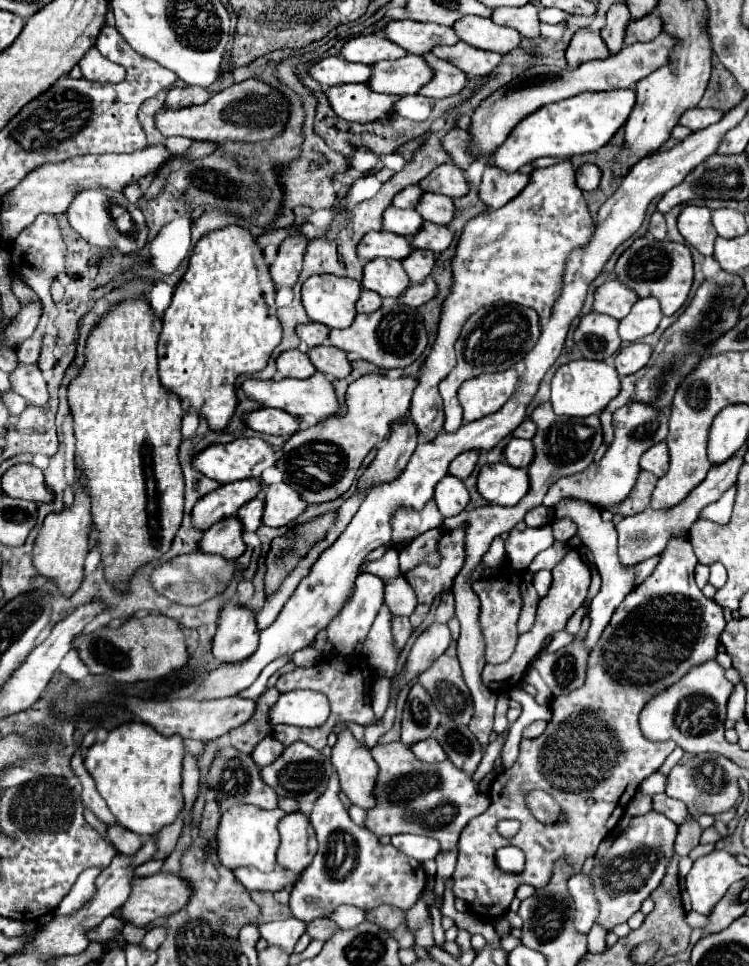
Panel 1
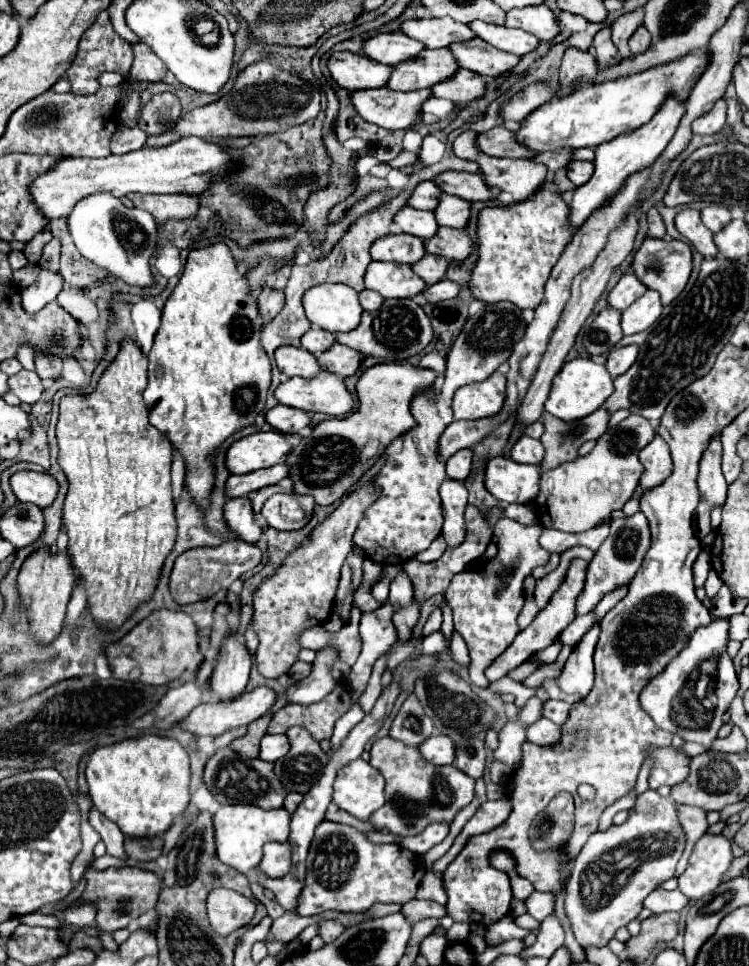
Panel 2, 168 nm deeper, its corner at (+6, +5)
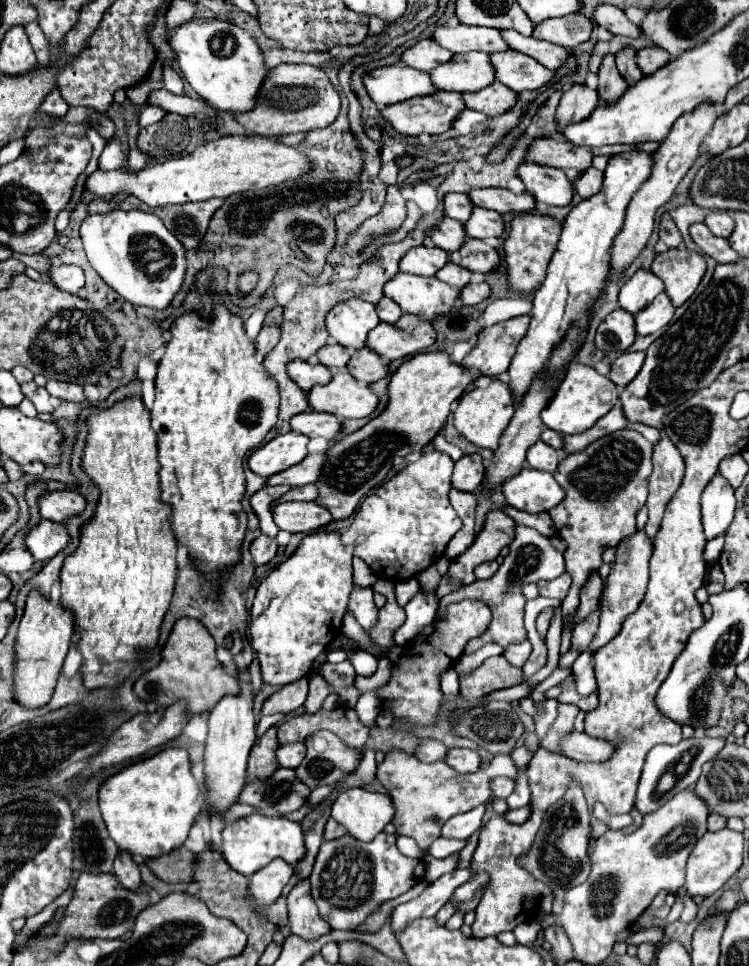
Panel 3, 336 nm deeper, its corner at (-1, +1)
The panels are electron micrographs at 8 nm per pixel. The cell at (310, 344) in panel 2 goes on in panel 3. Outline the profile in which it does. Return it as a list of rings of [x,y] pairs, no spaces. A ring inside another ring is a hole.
[[[328,344],[328,346],[322,348],[322,352],[316,354],[318,362],[328,366],[328,368],[344,368],[350,362],[352,356],[354,356],[354,350],[352,348],[344,348],[340,344],[332,344],[332,346]]]

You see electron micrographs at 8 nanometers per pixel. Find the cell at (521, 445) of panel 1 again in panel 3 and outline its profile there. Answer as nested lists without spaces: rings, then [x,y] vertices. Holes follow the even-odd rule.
[[[538,440],[534,446],[530,446],[526,462],[528,462],[528,466],[532,466],[536,470],[554,472],[558,468],[558,454],[556,454],[556,450],[552,446]]]

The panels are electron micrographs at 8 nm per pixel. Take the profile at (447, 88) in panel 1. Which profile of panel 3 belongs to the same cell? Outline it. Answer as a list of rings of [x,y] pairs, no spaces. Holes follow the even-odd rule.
[[[498,80],[494,84],[490,84],[488,88],[484,88],[482,92],[462,94],[462,98],[470,110],[484,112],[486,116],[502,116],[518,102],[518,94],[512,92],[510,88],[506,88]]]

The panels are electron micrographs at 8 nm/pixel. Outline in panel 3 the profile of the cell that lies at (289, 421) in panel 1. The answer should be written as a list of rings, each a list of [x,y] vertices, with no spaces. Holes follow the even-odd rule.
[[[304,412],[304,414],[296,414],[290,420],[290,426],[294,432],[300,432],[308,438],[326,438],[328,442],[334,440],[334,436],[342,430],[342,422],[338,422],[336,416],[326,414],[326,412]]]

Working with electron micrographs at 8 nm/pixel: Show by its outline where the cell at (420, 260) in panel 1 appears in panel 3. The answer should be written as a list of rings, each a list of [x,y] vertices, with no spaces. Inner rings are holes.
[[[448,262],[448,264],[442,268],[442,272],[436,274],[436,278],[442,280],[442,282],[446,282],[446,284],[450,284],[450,286],[454,286],[454,288],[464,288],[464,286],[472,280],[472,272],[470,272],[470,270],[464,270],[464,268],[458,266],[458,264]]]

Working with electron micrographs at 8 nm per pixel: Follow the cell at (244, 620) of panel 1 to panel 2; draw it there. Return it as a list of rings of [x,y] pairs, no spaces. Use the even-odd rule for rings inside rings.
[[[227,634],[219,660],[211,674],[211,690],[217,700],[229,700],[245,692],[251,670],[251,654],[235,634]]]

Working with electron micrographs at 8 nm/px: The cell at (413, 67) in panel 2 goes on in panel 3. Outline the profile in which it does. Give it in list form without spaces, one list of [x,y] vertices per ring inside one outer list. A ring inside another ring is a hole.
[[[486,52],[456,54],[448,64],[430,74],[438,88],[448,92],[478,92],[496,80],[496,70]]]

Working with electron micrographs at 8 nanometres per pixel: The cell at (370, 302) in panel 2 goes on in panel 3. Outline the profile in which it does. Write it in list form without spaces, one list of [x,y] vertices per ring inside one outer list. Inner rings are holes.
[[[390,298],[382,300],[382,302],[376,306],[376,310],[378,310],[380,320],[382,320],[382,322],[388,322],[388,324],[396,324],[396,322],[400,320],[400,316],[402,316],[400,306],[398,306],[394,300],[390,300]]]

